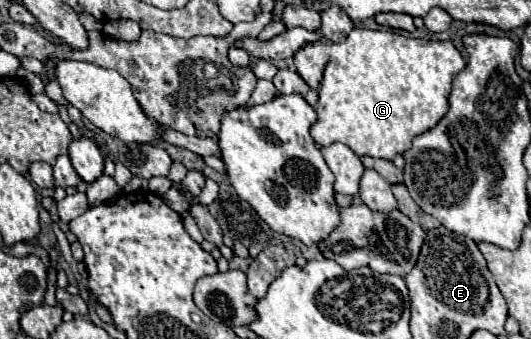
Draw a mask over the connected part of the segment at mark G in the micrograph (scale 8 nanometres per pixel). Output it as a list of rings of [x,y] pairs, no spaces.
[[[354,28],[343,43],[319,41],[305,45],[295,53],[293,59],[303,81],[313,85],[313,90],[319,93],[319,101],[315,105],[319,119],[311,131],[339,131],[339,137],[313,137],[315,143],[327,147],[339,141],[351,147],[359,157],[369,155],[379,159],[393,159],[395,155],[403,155],[411,147],[413,137],[429,131],[439,123],[439,119],[447,113],[447,99],[453,79],[465,69],[465,61],[451,41],[409,39],[395,31],[369,31],[362,28]]]

